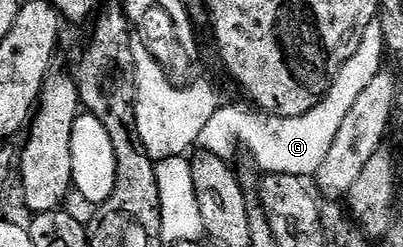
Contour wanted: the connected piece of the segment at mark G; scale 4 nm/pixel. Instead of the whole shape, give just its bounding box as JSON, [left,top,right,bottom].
[197,22,386,177]

